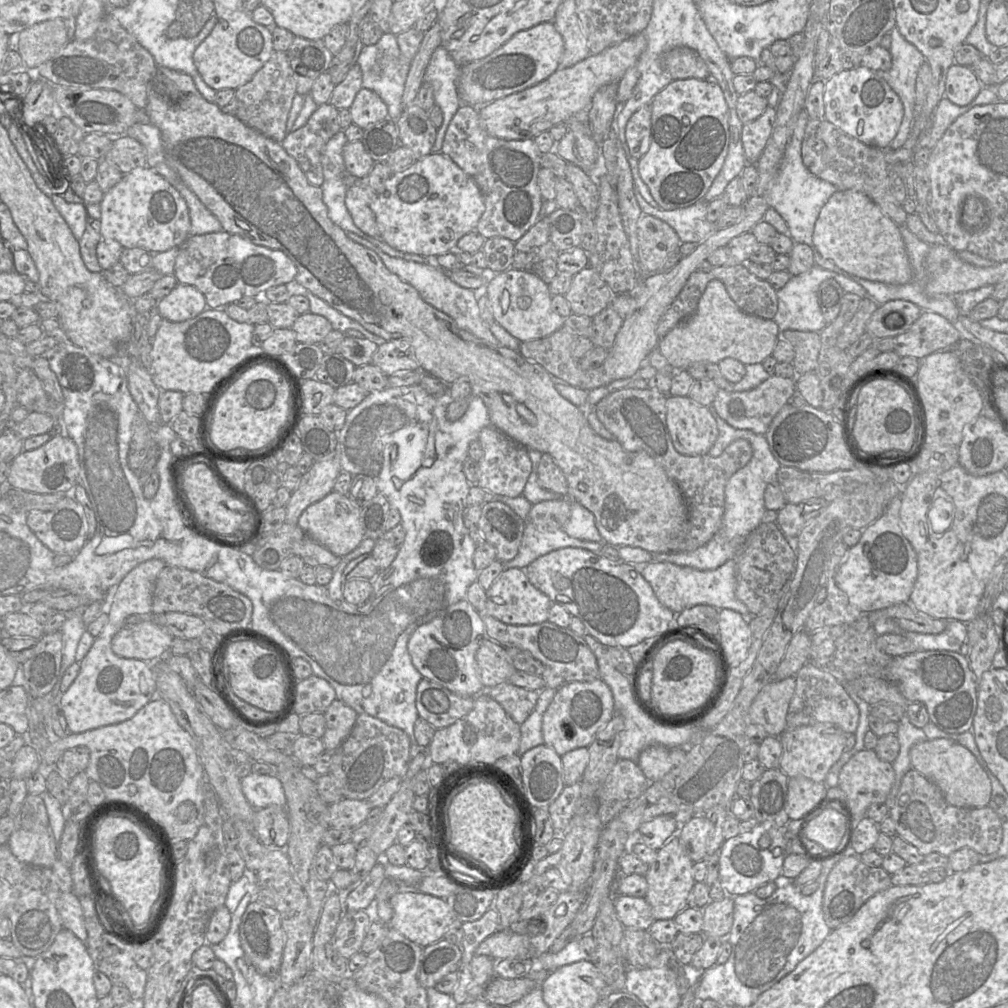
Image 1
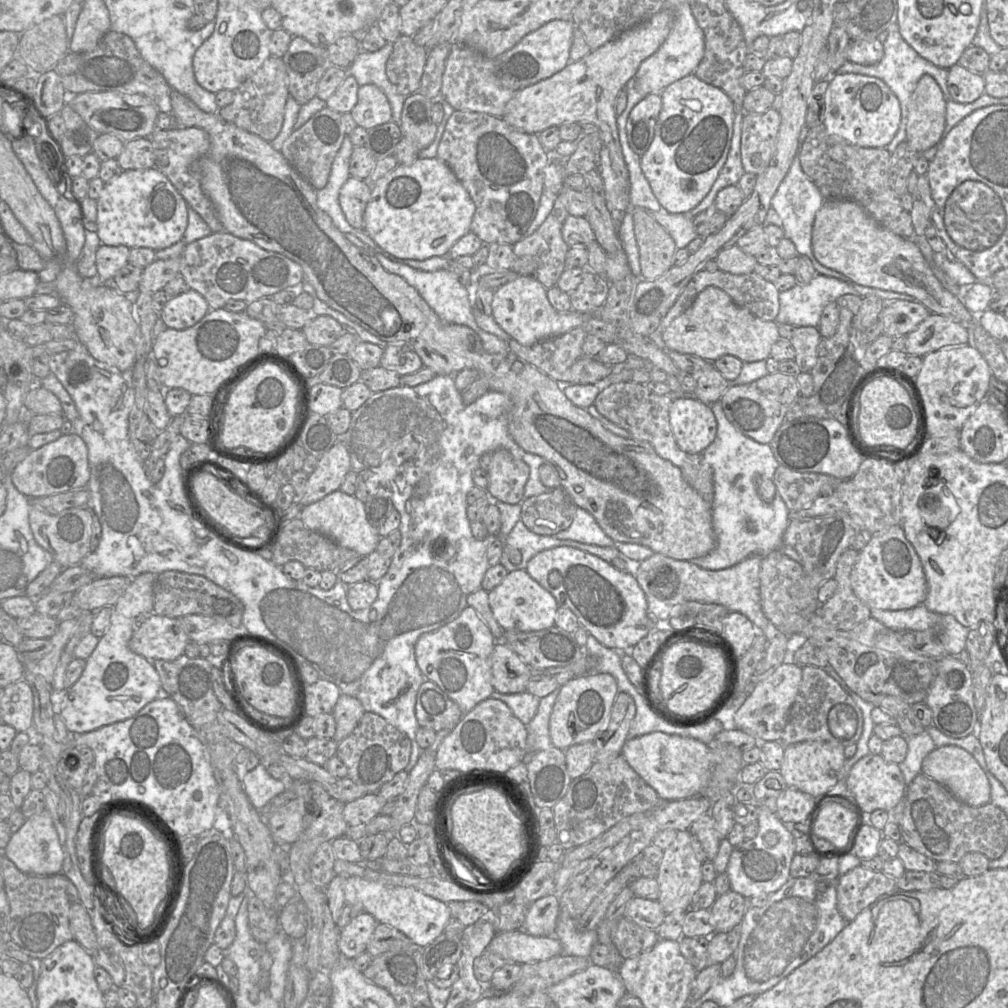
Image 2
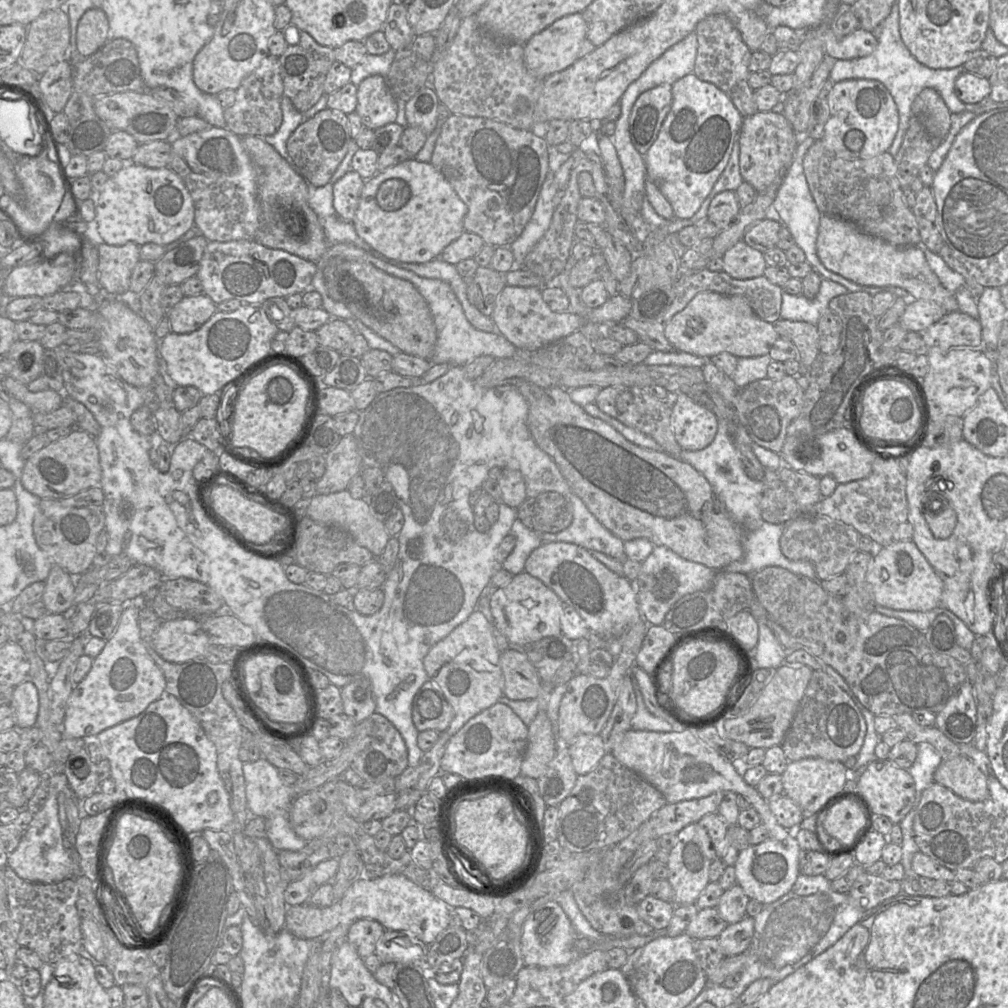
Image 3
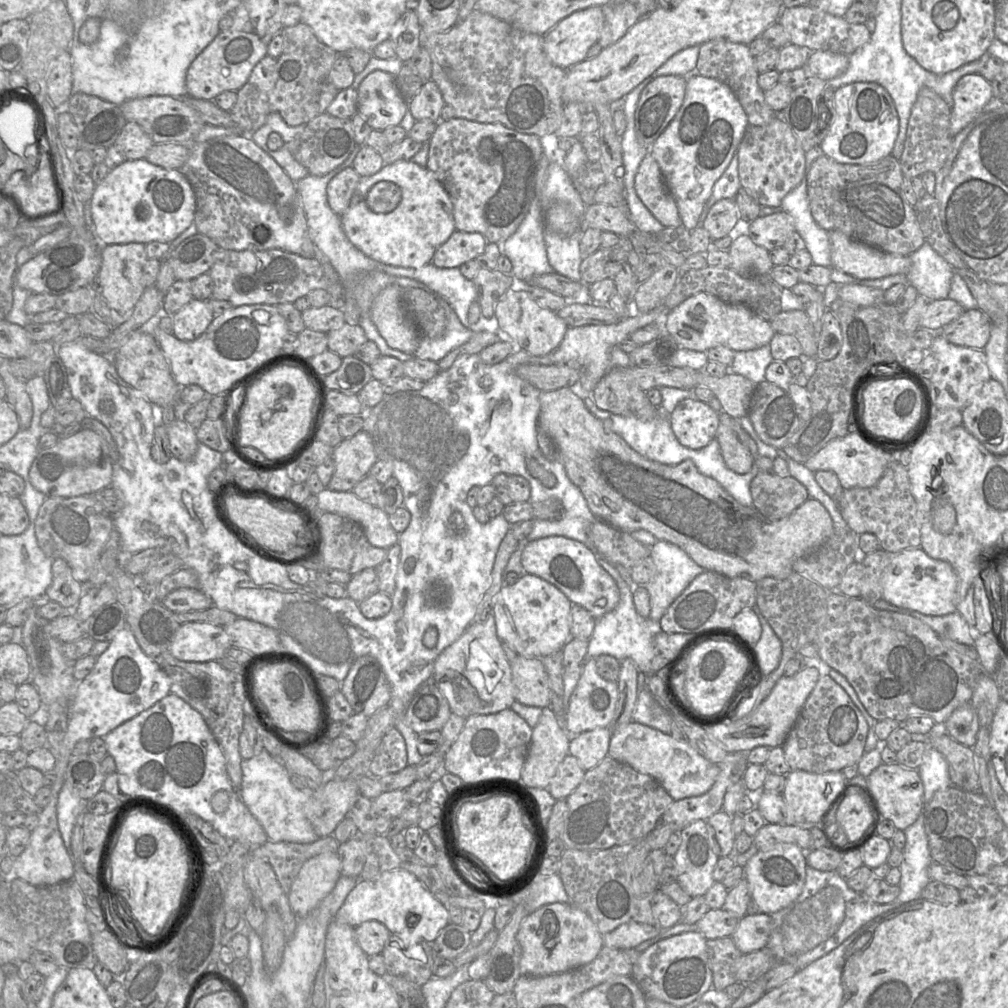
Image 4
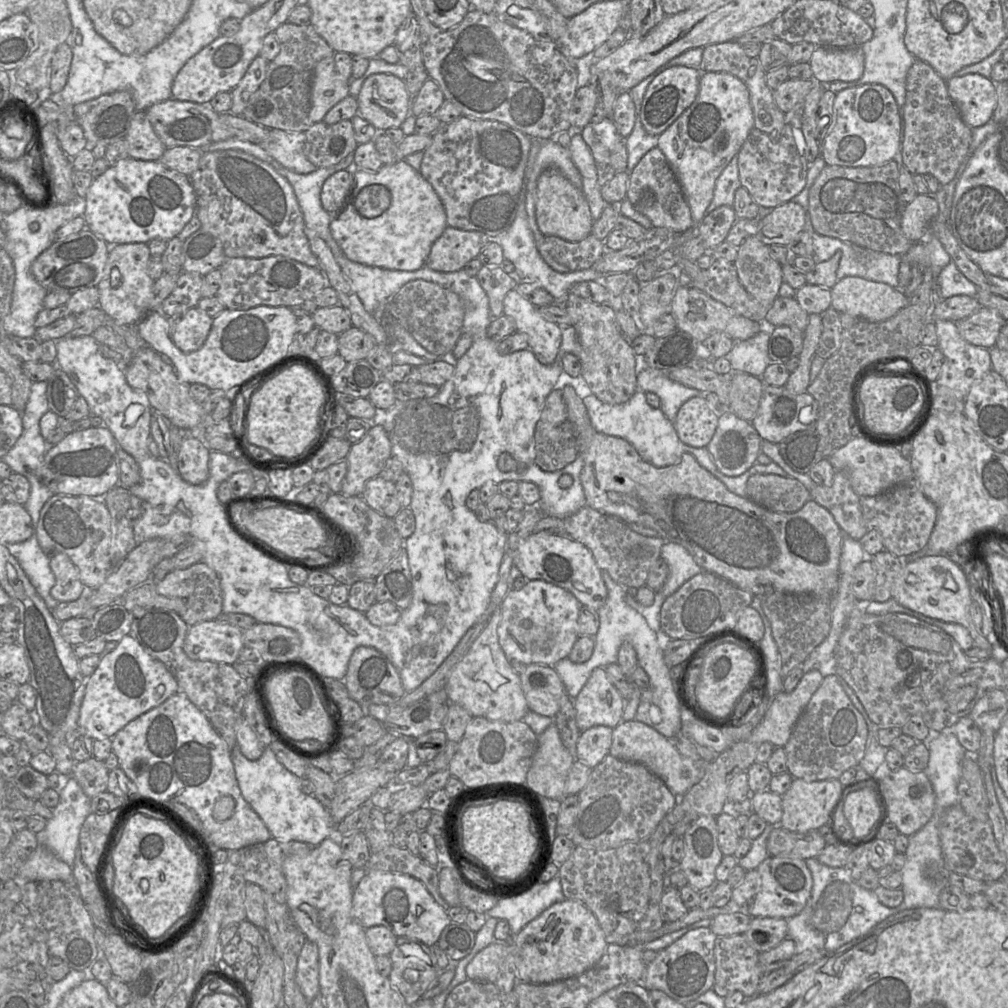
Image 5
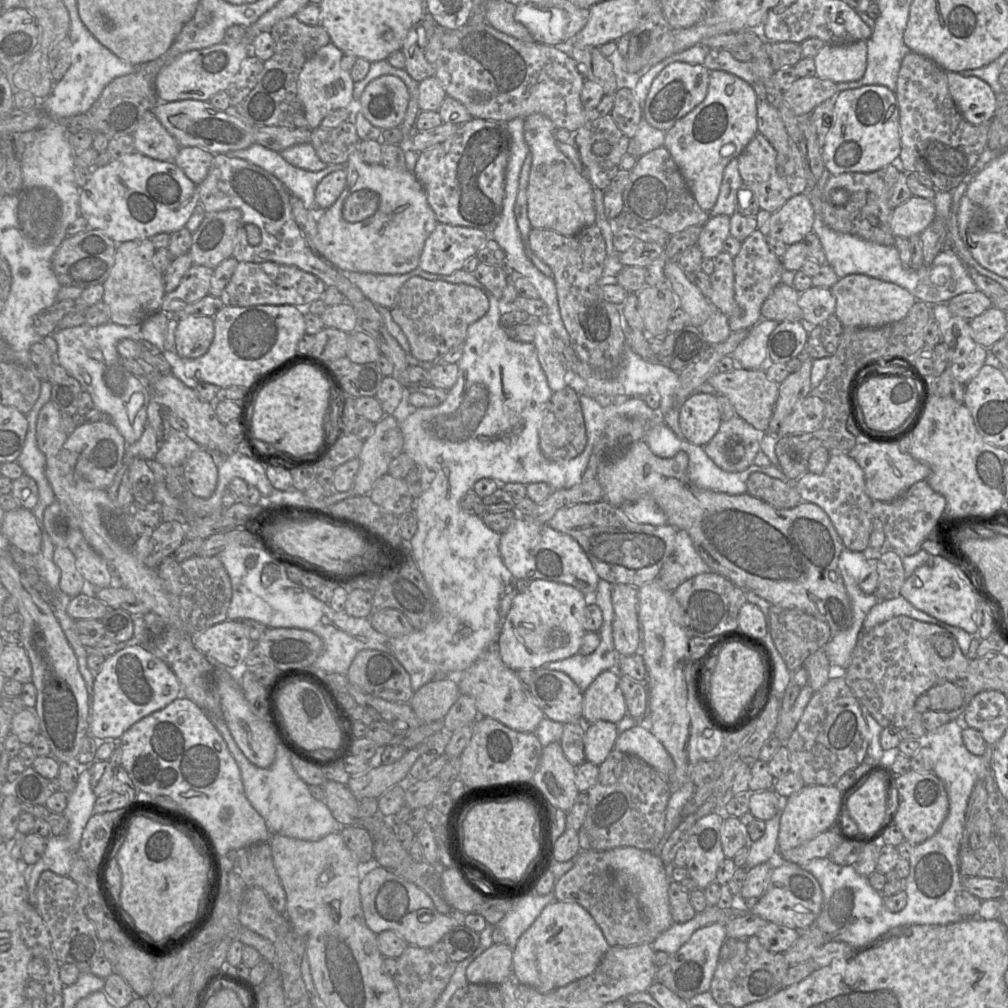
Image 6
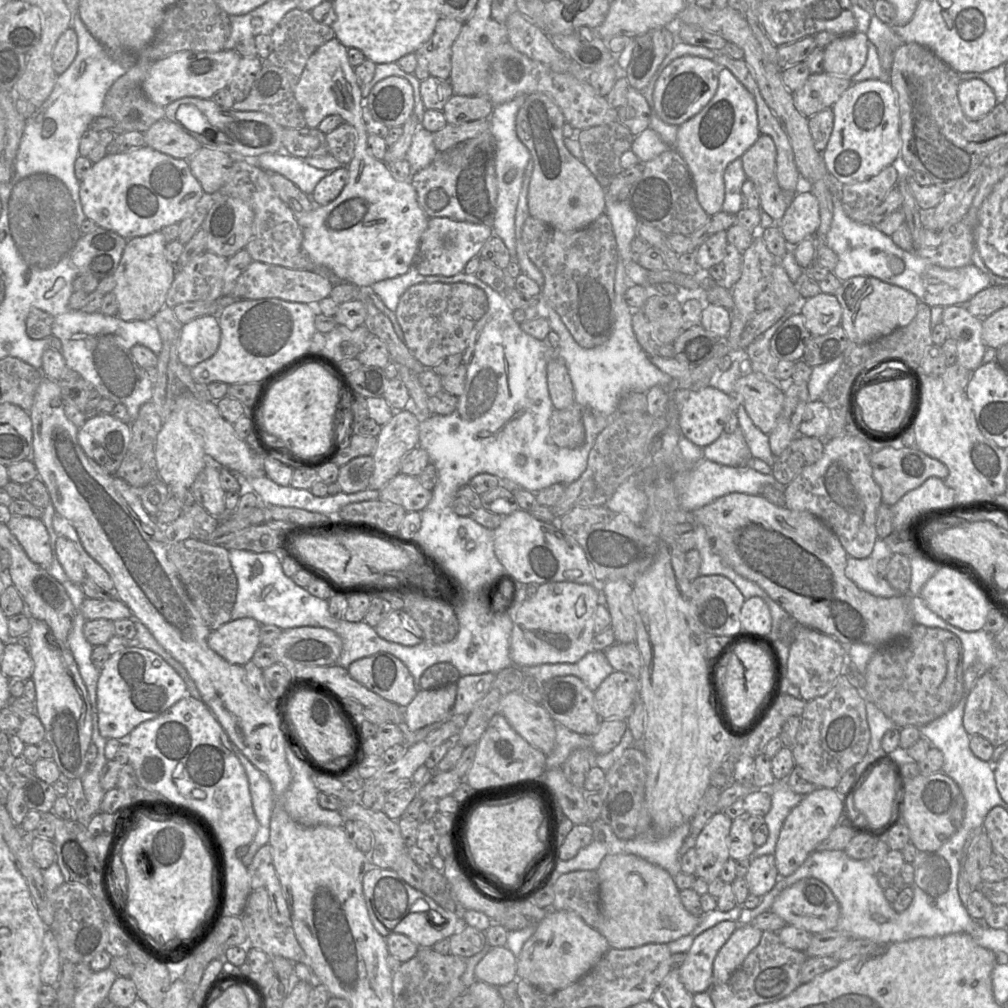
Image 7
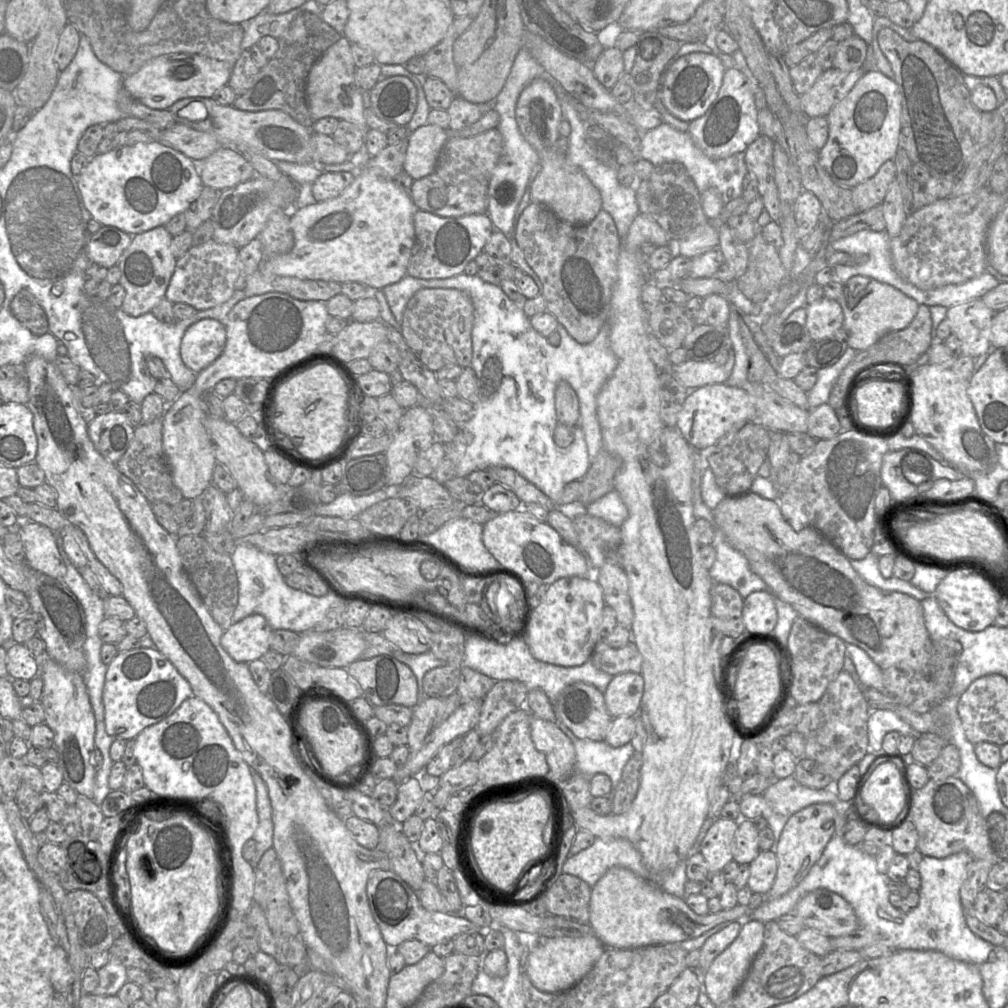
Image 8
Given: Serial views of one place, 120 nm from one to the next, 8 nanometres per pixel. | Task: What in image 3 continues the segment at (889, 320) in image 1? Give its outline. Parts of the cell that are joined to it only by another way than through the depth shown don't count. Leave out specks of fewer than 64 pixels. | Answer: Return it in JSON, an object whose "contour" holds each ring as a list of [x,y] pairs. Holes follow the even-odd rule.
{"contour":[[[915,300],[907,303],[899,323],[906,331],[922,333],[946,314],[946,310],[934,301]]]}

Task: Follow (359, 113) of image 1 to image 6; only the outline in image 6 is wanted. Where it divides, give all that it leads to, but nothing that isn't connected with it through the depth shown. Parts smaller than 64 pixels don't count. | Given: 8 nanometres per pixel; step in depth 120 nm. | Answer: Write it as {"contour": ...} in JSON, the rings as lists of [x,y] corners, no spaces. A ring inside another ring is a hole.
{"contour":[[[382,75],[366,86],[356,106],[372,125],[386,130],[400,127],[408,103],[406,84],[397,76]]]}

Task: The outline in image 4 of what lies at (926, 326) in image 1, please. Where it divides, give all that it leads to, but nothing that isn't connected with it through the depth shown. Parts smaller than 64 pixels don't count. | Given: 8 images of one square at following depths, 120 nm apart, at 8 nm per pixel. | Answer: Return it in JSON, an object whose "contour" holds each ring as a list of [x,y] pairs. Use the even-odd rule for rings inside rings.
{"contour":[[[976,307],[970,310],[965,310],[958,318],[948,323],[947,325],[943,326],[938,332],[933,333],[940,333],[945,339],[947,339],[952,344],[983,350],[989,341],[991,327],[992,322],[988,317],[988,315],[986,315],[983,311],[981,311],[978,307]]]}

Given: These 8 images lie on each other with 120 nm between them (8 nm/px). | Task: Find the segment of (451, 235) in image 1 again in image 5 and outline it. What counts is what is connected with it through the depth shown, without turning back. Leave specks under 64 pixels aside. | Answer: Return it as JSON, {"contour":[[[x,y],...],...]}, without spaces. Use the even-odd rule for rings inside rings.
{"contour":[[[404,160],[383,165],[377,171],[356,169],[343,206],[331,214],[331,234],[348,259],[388,270],[416,271],[424,267],[432,244],[448,226],[438,194]]]}

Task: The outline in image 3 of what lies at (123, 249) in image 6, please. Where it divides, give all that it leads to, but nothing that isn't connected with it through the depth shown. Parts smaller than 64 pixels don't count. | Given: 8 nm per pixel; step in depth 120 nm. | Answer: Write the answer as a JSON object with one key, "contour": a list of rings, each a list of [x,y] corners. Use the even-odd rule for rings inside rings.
{"contour":[[[127,242],[122,246],[100,243],[98,246],[98,283],[109,295],[129,292],[133,268],[140,261],[140,246]]]}

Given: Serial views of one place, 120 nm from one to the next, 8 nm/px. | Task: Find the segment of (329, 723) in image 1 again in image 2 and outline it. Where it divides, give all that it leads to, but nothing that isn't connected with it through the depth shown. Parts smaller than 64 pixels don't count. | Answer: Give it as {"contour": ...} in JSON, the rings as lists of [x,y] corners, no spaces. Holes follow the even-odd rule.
{"contour":[[[341,694],[332,712],[336,721],[336,732],[333,739],[339,743],[358,725],[365,710],[361,702],[352,696]]]}

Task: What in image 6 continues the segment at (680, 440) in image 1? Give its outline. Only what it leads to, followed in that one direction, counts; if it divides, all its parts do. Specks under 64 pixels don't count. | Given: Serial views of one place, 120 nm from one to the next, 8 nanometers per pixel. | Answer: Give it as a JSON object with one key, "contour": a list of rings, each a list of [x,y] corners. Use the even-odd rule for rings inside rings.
{"contour":[[[697,392],[680,408],[679,424],[684,438],[705,446],[718,432],[722,423],[716,394]]]}

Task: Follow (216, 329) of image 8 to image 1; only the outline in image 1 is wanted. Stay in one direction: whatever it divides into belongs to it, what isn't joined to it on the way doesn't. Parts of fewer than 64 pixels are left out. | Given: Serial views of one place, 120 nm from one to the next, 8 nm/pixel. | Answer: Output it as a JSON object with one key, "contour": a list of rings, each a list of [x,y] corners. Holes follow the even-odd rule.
{"contour":[[[178,283],[157,303],[158,313],[171,322],[195,318],[207,308],[205,296],[194,286]]]}

